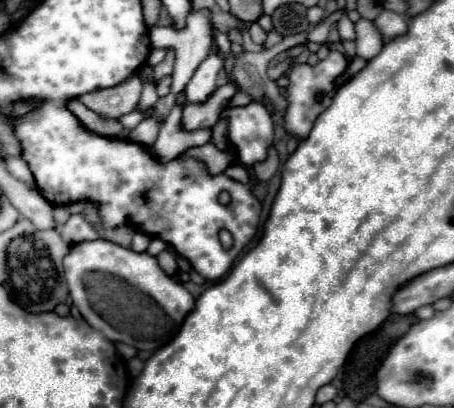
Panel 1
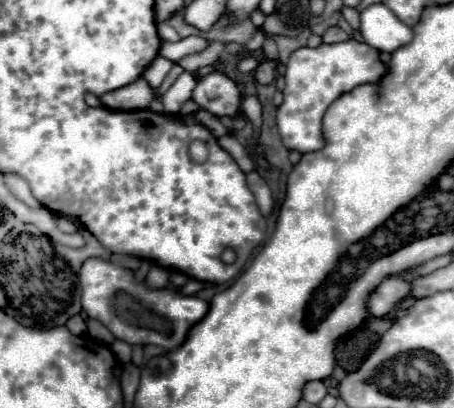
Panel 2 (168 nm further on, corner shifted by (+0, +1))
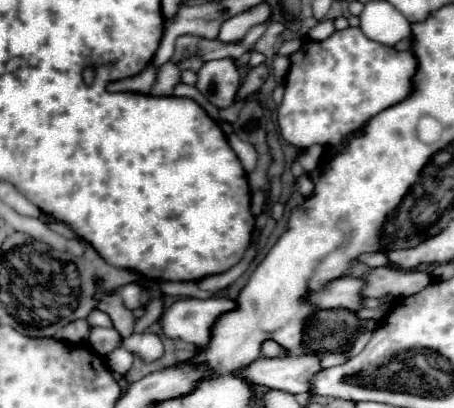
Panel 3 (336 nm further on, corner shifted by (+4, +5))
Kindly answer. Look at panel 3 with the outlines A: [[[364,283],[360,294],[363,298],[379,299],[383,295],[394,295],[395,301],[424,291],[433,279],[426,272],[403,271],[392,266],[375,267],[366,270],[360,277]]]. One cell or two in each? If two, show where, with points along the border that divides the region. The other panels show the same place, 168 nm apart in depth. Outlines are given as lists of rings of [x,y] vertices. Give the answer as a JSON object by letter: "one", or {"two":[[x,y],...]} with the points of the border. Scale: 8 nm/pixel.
{"A":"one"}

